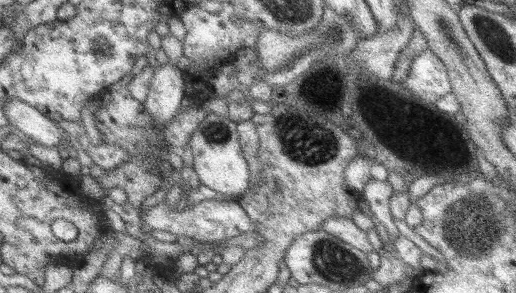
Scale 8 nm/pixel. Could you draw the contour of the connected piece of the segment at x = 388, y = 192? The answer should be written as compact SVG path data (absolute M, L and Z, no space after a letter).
M376 179L366 181L364 190L361 192L363 202L369 207L370 213L373 215L374 223L384 226L391 244L400 235L389 210L389 201L393 192L394 188L389 181Z

